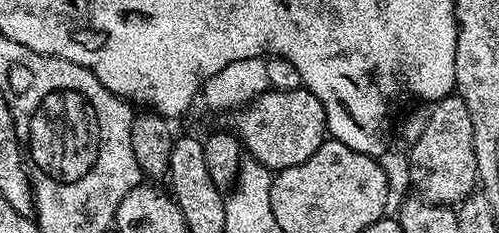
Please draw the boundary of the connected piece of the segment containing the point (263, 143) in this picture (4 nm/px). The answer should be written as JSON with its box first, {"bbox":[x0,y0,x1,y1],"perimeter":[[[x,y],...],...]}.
{"bbox":[233,85,327,173],"perimeter":[[[300,85],[292,91],[268,89],[246,104],[247,111],[239,115],[233,126],[240,144],[271,173],[278,173],[287,167],[299,165],[325,141],[327,115],[323,103],[312,91]]]}

